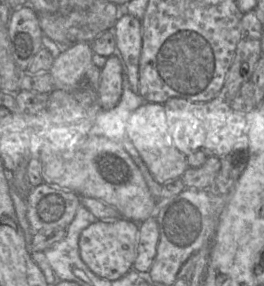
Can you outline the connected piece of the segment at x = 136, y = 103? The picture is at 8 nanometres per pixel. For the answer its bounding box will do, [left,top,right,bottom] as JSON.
[90,66,146,143]

